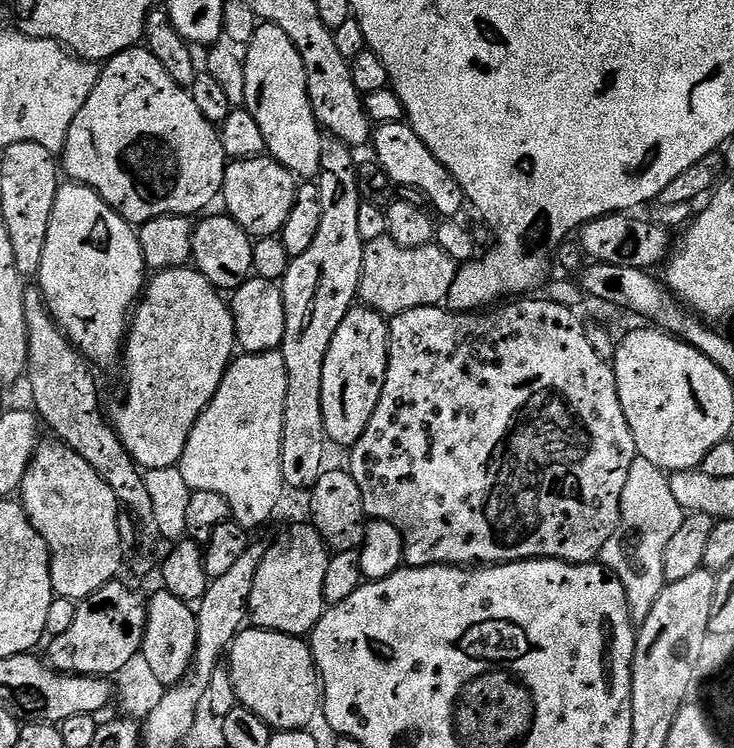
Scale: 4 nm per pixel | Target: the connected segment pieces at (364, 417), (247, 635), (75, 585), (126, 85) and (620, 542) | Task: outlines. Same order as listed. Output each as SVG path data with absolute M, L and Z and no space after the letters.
M353 306L342 318L342 326L326 350L326 362L322 366L322 422L324 435L329 441L341 444L344 450L362 438L378 398L382 398L382 386L388 369L388 325L381 313L367 306Z
M255 626L245 627L243 630L237 632L236 640L232 643L232 647L226 656L226 667L232 673L232 681L234 682L234 690L236 691L236 698L241 708L249 708L254 714L258 714L258 718L262 718L268 727L273 730L281 732L299 732L309 727L308 723L312 719L317 719L318 713L322 708L322 685L320 683L320 674L316 671L316 659L312 656L312 646L307 639L299 636L291 636L290 634L282 634L281 632L271 632L265 628L258 628Z
M51 443L45 448L43 445L29 462L18 489L18 500L24 505L24 513L30 518L34 530L42 534L48 551L52 554L53 593L79 602L87 596L93 596L99 588L113 583L119 577L116 575L124 560L124 550L118 534L118 518L122 515L122 506L114 498L114 490L110 490L110 486L106 486L106 482L98 478L90 462L86 462L73 448Z
M144 46L127 48L101 67L98 82L90 98L86 98L86 106L78 110L78 118L70 126L62 153L67 179L93 188L133 226L163 216L192 218L195 212L208 210L203 208L210 207L212 199L221 195L225 167L226 157L217 125L205 118L191 91L174 82L158 58Z
M637 455L630 466L630 478L626 478L626 490L622 490L620 525L606 546L602 546L598 557L599 563L622 582L633 625L639 626L646 622L646 614L654 610L654 602L658 602L658 594L662 594L666 583L666 546L670 538L682 530L685 515L684 508L678 506L674 493L670 491L665 472L654 466L654 462L646 462L646 458Z

